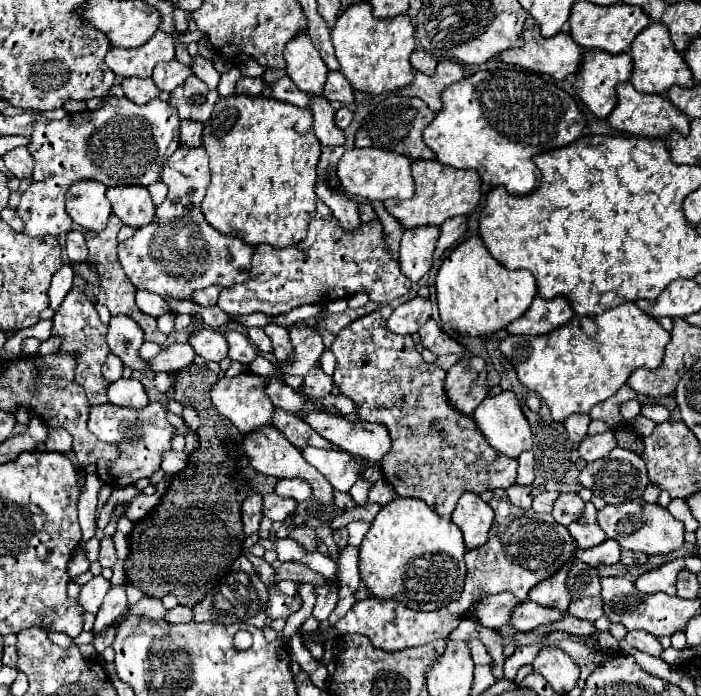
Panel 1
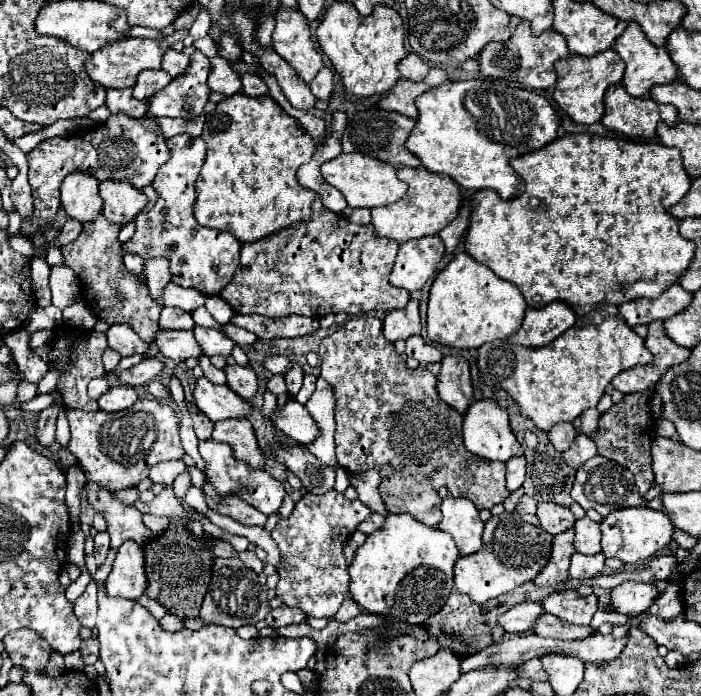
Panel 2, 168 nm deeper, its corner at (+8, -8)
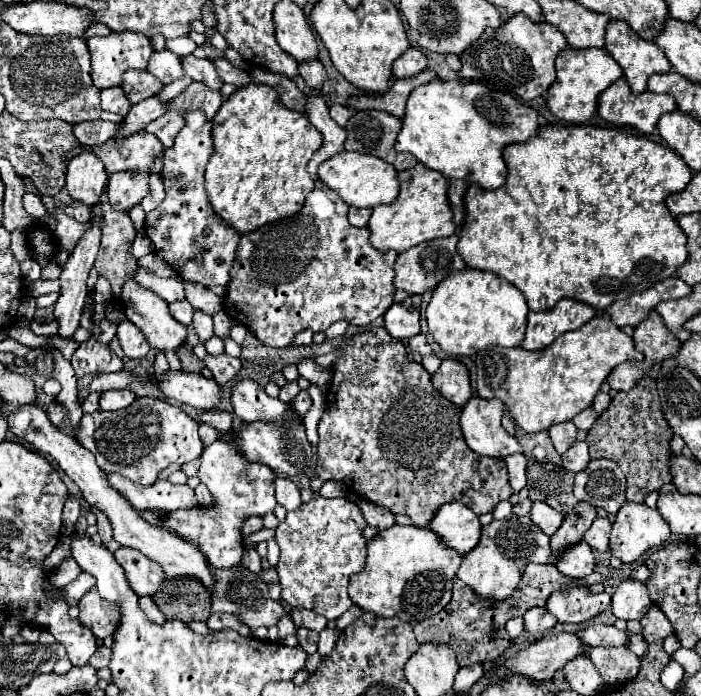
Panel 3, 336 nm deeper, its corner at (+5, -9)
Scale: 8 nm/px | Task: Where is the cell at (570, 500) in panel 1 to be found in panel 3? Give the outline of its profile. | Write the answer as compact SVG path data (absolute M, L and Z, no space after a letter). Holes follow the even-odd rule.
M536 501L536 503L532 505L530 519L532 519L548 537L552 537L552 535L558 531L558 527L562 525L564 515L562 515L560 511L556 511L556 509L552 509L550 505L546 505L546 503L542 503L542 501Z

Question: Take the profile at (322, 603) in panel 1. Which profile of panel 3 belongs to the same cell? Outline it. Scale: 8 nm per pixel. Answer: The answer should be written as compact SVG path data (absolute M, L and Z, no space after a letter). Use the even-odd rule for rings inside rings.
M344 497L336 499L312 499L310 503L302 503L296 511L288 513L286 519L276 527L274 541L280 545L280 561L276 565L280 587L282 587L282 599L288 601L288 605L300 605L304 609L312 609L318 615L326 619L338 619L342 613L346 613L352 605L348 595L348 583L350 577L360 573L364 569L366 559L366 539L362 537L362 529L366 529L368 523L360 511L360 507Z

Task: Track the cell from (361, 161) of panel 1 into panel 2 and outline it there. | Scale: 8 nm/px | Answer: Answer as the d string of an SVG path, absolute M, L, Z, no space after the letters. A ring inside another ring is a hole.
M357 152L355 154L339 154L331 162L325 162L321 166L321 174L331 186L335 186L339 192L343 192L343 196L351 208L359 208L359 206L375 208L375 206L393 204L393 202L401 200L403 194L407 192L407 184L397 178L395 168L391 164L371 158L371 156L357 154Z

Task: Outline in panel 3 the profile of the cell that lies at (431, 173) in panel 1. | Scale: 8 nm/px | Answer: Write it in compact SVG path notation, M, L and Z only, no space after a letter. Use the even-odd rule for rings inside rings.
M418 163L412 169L406 169L398 173L400 179L400 195L394 203L384 207L374 207L372 217L368 221L368 227L372 231L370 243L378 251L394 249L398 253L410 249L412 245L418 245L422 241L448 237L456 231L452 221L452 209L448 201L448 181L438 171L432 171Z

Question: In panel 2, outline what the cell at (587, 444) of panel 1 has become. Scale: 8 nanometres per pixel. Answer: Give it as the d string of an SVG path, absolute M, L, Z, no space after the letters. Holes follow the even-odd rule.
M579 434L579 436L575 438L575 442L569 446L569 450L563 452L563 460L567 462L567 466L571 466L571 468L575 468L575 470L577 470L581 464L585 464L589 458L593 458L593 456L597 456L597 446L595 446L595 442L591 442L591 438L585 436L585 434Z

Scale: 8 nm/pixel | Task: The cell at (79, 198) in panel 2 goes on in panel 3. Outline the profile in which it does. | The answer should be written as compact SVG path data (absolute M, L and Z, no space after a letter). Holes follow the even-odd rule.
M80 153L68 163L66 189L74 201L94 207L100 201L106 181L108 173L104 171L102 161L94 153Z

